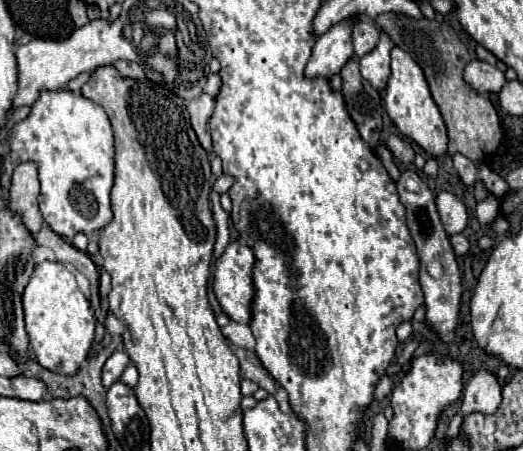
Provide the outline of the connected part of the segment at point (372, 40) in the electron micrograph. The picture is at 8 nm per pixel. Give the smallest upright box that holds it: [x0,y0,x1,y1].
[352,19,380,57]

